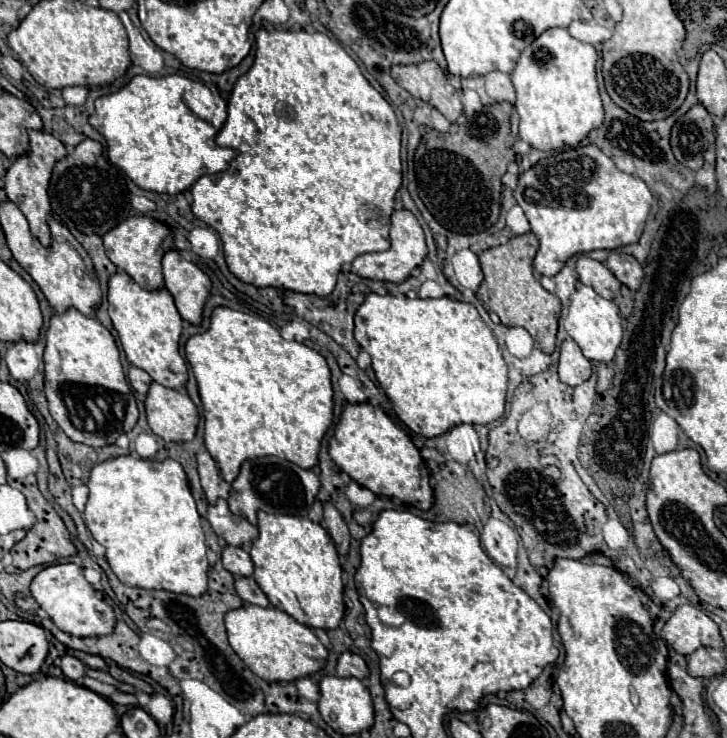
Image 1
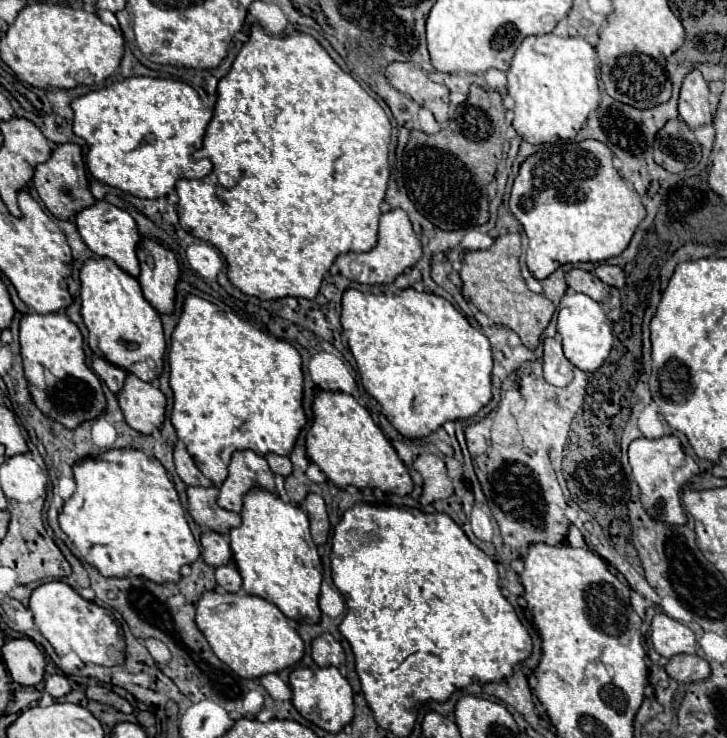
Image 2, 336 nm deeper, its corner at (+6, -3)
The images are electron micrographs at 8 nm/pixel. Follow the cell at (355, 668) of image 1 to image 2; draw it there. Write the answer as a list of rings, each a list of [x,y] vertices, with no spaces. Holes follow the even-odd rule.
[[[324,632],[322,636],[318,636],[314,642],[312,642],[312,658],[318,666],[326,668],[326,666],[342,666],[346,662],[346,656],[344,656],[344,650],[340,646],[340,642]]]

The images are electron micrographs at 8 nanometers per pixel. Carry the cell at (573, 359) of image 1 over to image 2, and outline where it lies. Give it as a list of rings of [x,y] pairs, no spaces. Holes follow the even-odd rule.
[[[558,338],[544,340],[544,380],[552,386],[568,386],[574,378],[574,364],[564,356]]]

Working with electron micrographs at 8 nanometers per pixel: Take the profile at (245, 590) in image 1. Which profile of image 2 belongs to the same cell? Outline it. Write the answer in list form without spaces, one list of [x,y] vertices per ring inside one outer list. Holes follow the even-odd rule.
[[[234,564],[216,568],[216,580],[218,580],[218,586],[224,588],[226,592],[240,592],[242,588],[242,576]]]

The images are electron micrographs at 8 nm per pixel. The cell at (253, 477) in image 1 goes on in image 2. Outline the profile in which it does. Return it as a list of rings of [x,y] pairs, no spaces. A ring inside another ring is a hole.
[[[252,450],[234,452],[228,470],[230,470],[228,478],[220,486],[220,496],[218,496],[218,506],[224,510],[240,512],[242,498],[256,486],[268,492],[276,492],[274,484],[276,474],[270,470],[266,458],[258,456]]]

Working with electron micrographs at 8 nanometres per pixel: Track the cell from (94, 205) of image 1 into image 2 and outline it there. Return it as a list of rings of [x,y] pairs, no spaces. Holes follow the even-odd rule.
[[[60,144],[52,156],[36,166],[34,172],[34,188],[44,202],[44,206],[58,218],[58,220],[72,220],[76,214],[88,206],[96,204],[96,198],[90,192],[88,186],[88,176],[84,168],[84,158],[82,158],[82,148],[78,144]]]

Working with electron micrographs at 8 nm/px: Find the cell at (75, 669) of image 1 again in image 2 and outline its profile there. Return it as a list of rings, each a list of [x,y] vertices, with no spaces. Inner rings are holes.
[[[52,674],[46,678],[46,692],[50,692],[54,698],[60,698],[70,690],[70,680],[64,674]]]

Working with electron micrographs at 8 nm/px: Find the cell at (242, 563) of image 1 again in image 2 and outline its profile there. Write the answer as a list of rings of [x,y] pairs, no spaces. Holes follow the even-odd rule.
[[[204,528],[200,542],[204,548],[206,564],[218,568],[218,566],[226,566],[228,562],[232,562],[232,550],[230,550],[230,542],[226,536]]]

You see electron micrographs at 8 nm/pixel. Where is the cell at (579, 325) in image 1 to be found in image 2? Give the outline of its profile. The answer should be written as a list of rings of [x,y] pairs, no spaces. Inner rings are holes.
[[[572,290],[566,292],[560,302],[558,334],[562,336],[562,346],[564,346],[566,358],[584,372],[598,370],[604,364],[604,360],[608,358],[608,354],[612,350],[612,342],[614,342],[612,322],[606,318],[602,306],[598,302],[594,302],[590,296],[582,294],[582,292],[572,292]]]

